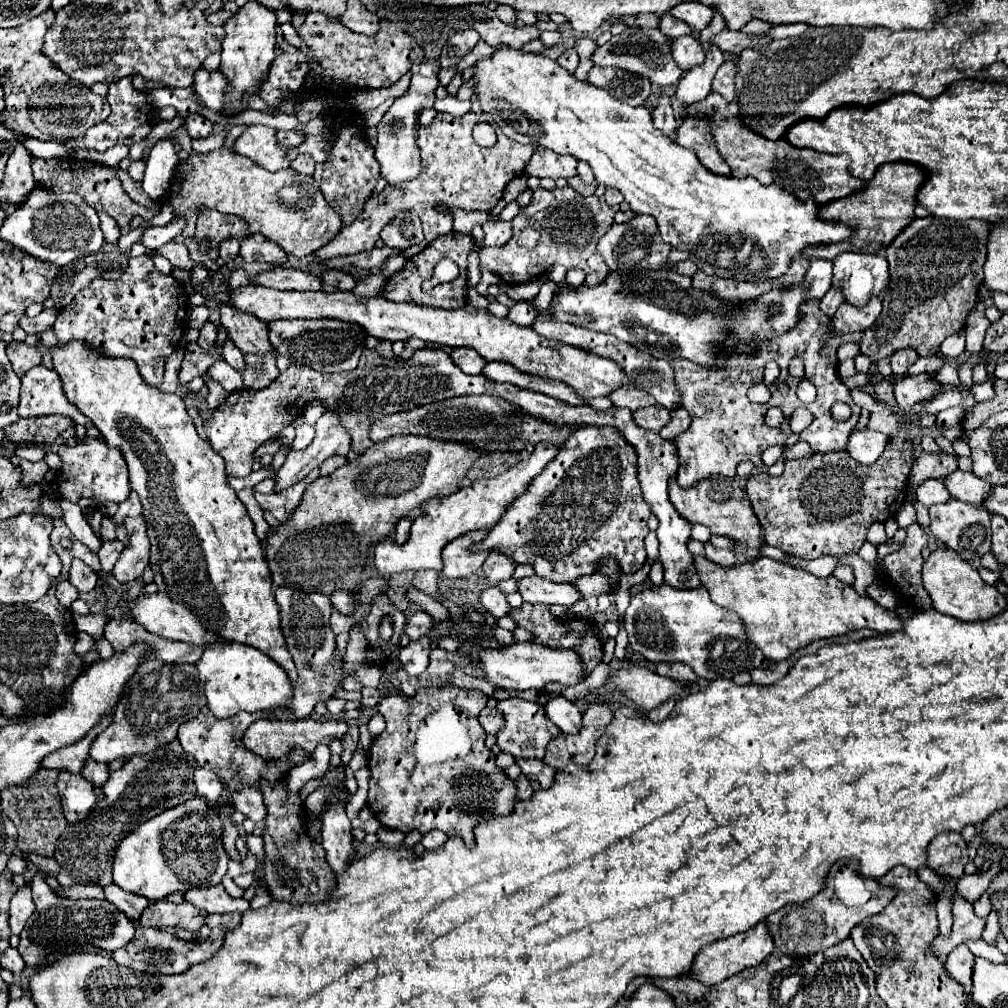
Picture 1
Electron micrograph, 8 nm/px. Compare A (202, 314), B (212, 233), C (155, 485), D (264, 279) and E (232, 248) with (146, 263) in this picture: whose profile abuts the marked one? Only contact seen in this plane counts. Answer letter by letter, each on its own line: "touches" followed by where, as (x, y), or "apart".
A: touches (187, 315)
B: apart
C: touches (113, 357)
D: apart
E: apart

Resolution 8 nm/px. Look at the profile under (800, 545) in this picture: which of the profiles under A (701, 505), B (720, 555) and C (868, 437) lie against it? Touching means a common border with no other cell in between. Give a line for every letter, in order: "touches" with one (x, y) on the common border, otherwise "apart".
A: touches (754, 514)
B: apart
C: touches (867, 463)

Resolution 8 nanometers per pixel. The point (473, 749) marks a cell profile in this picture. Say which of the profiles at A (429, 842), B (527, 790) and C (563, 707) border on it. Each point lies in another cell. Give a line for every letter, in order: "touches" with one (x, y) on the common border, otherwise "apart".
A: touches (436, 830)
B: touches (516, 789)
C: apart

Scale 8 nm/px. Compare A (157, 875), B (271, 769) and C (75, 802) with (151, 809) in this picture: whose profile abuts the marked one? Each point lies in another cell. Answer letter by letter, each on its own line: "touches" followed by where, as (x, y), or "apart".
A: touches (136, 828)
B: touches (187, 751)
C: touches (91, 809)

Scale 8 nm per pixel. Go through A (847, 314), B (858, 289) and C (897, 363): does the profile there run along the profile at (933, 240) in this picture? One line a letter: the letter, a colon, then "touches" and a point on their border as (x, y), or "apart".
A: touches (877, 317)
B: touches (888, 273)
C: touches (906, 348)

